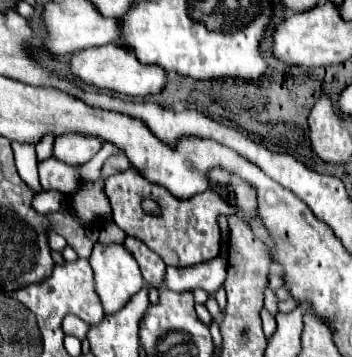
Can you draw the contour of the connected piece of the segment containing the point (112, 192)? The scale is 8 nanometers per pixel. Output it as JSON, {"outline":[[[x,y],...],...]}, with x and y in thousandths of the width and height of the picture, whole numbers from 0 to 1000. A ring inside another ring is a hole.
{"outline":[[[352,476],[341,487],[301,499],[295,538],[313,560],[324,622],[364,661],[403,672],[426,700],[438,700],[466,728],[472,745],[500,745],[500,751],[557,745],[614,723],[625,711],[619,611],[682,599],[676,583],[653,560],[631,555],[614,532],[591,532],[540,560],[506,560],[460,521],[438,521],[420,504],[409,504],[398,487],[386,487],[386,476]],[[409,549],[449,566],[449,577],[460,583],[460,605],[426,605],[403,588],[398,566]]]}

